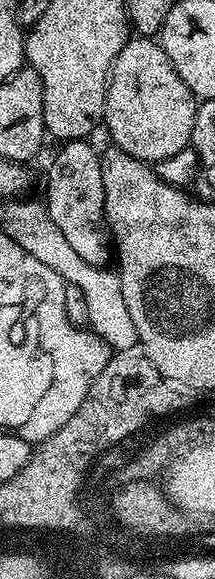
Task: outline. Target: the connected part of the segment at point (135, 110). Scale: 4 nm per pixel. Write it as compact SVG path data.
M138 35L127 40L111 68L103 108L102 124L105 129L107 125L114 148L148 163L169 159L191 145L196 108L197 98L185 87L158 40Z

